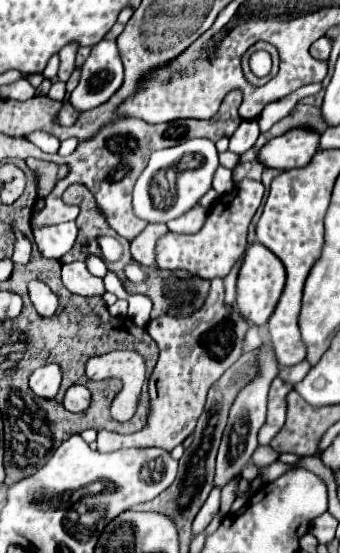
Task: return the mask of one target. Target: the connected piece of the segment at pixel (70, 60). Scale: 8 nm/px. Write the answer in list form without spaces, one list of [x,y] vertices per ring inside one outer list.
[[[73,41],[73,43],[65,45],[65,47],[59,51],[59,55],[61,55],[61,67],[59,67],[59,75],[57,75],[59,81],[67,81],[69,75],[71,75],[71,71],[75,69],[77,49],[79,49],[79,45]]]

